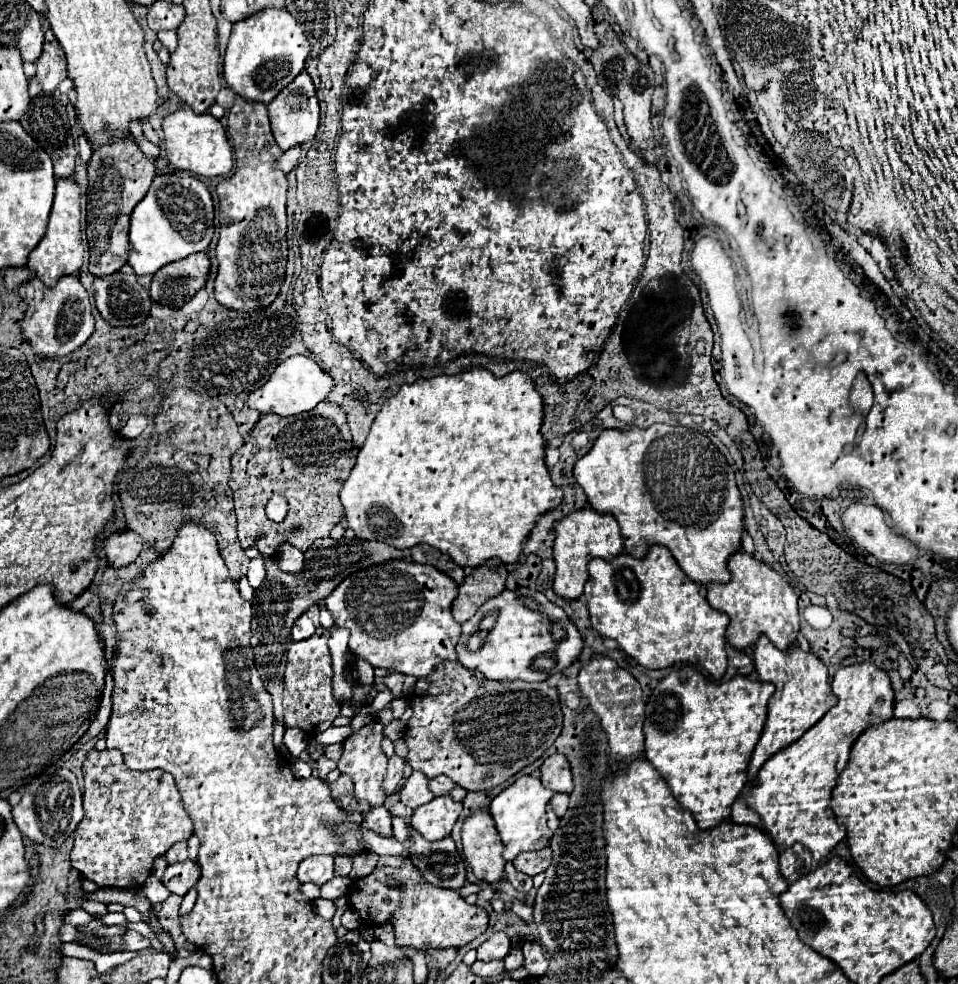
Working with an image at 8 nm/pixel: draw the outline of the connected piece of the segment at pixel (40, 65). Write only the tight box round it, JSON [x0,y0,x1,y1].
[36,30,66,92]

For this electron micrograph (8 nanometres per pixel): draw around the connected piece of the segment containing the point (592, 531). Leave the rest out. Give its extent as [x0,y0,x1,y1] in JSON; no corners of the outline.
[554,510,622,600]

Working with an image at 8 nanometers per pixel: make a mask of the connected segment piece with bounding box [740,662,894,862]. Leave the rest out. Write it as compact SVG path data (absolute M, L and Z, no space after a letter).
M862 662L862 664L840 668L832 678L832 692L838 696L838 704L830 708L828 714L818 724L814 724L814 728L810 728L800 740L780 750L778 754L774 754L758 772L758 780L748 782L740 794L740 798L744 798L746 804L754 812L760 814L776 846L790 848L794 842L800 842L812 852L816 862L822 862L836 848L836 844L846 836L846 828L838 824L830 808L830 798L832 798L832 790L842 768L846 768L846 764L850 762L850 750L854 742L864 730L878 726L894 716L894 690L892 690L888 672L884 672L872 662Z

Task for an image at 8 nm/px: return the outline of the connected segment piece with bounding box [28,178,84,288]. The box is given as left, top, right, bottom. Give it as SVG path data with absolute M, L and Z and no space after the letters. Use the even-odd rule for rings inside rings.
M58 178L56 180L56 198L48 222L46 236L42 242L30 252L28 268L36 272L36 276L50 288L54 286L64 274L78 274L82 266L82 236L80 236L80 186L72 178Z

